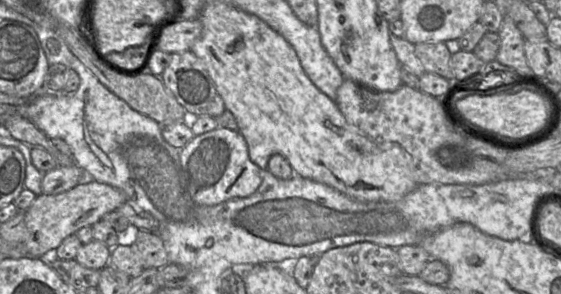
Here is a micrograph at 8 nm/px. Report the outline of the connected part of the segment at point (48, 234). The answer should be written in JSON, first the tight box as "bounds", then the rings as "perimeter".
{"bounds":[24,178,127,264],"perimeter":[[[85,178],[72,189],[55,195],[40,194],[24,212],[26,252],[48,264],[61,242],[85,226],[92,226],[102,217],[127,202],[125,193],[109,184]]]}

